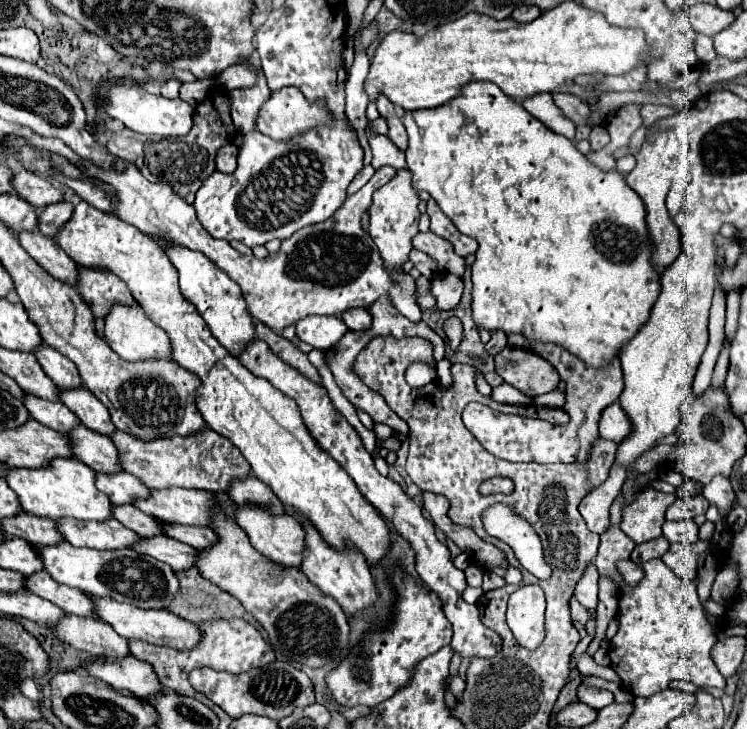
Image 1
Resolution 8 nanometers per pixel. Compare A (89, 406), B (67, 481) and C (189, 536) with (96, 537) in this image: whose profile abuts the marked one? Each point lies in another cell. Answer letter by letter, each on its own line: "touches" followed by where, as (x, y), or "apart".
A: apart
B: touches (84, 520)
C: apart

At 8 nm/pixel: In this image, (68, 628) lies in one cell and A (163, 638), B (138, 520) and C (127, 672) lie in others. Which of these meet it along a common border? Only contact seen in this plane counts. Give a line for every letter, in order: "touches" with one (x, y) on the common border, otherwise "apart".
A: touches (112, 628)
B: apart
C: touches (114, 660)

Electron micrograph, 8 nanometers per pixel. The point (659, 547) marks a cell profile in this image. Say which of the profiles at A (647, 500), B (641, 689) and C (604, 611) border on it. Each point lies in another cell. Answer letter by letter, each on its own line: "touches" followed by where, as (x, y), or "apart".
A: touches (648, 540)
B: touches (649, 560)
C: apart

